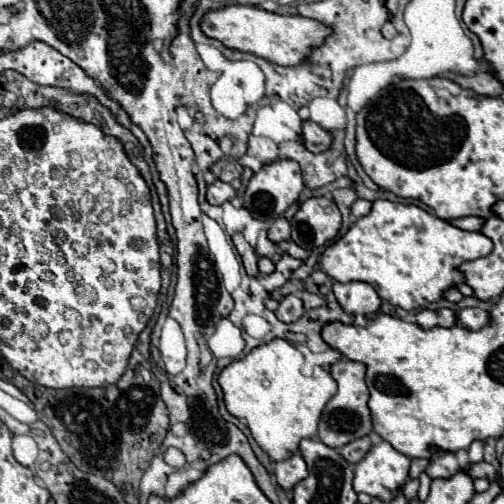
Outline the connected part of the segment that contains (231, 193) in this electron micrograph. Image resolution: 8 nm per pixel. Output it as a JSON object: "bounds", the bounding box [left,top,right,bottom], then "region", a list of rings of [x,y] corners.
{"bounds":[207,180,235,206],"region":[[[215,180],[213,184],[207,186],[207,202],[209,204],[221,206],[223,202],[227,202],[231,198],[235,198],[235,190],[231,188],[231,184],[221,182],[221,180]]]}

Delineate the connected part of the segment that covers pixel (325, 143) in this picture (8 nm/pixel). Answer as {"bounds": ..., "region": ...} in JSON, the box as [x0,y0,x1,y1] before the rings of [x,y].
{"bounds":[301,120,331,152],"region":[[[305,120],[301,126],[301,142],[309,152],[325,152],[331,146],[331,134],[319,124]]]}

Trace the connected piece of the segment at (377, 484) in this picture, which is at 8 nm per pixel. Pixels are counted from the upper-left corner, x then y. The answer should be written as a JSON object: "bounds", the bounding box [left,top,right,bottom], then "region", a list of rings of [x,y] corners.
{"bounds":[353,442,411,500],"region":[[[379,442],[373,446],[361,462],[355,464],[353,490],[365,492],[373,498],[391,500],[397,488],[407,480],[411,460],[397,452],[389,442]]]}

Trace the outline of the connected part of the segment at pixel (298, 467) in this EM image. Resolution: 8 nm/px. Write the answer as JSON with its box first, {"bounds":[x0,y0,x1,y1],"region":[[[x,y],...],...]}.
{"bounds":[275,454,307,490],"region":[[[291,454],[287,460],[275,462],[275,480],[285,490],[291,490],[305,476],[307,476],[307,466],[299,454]]]}

